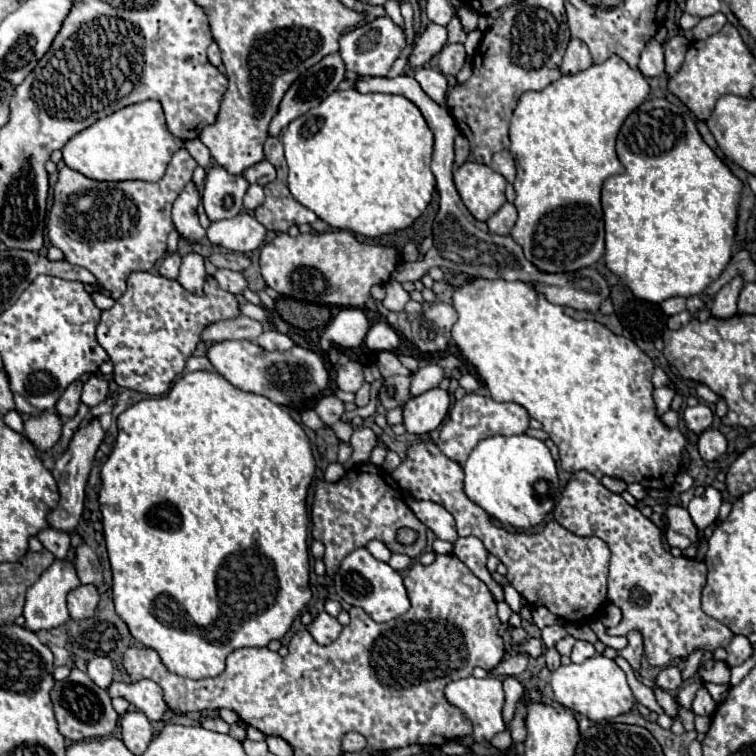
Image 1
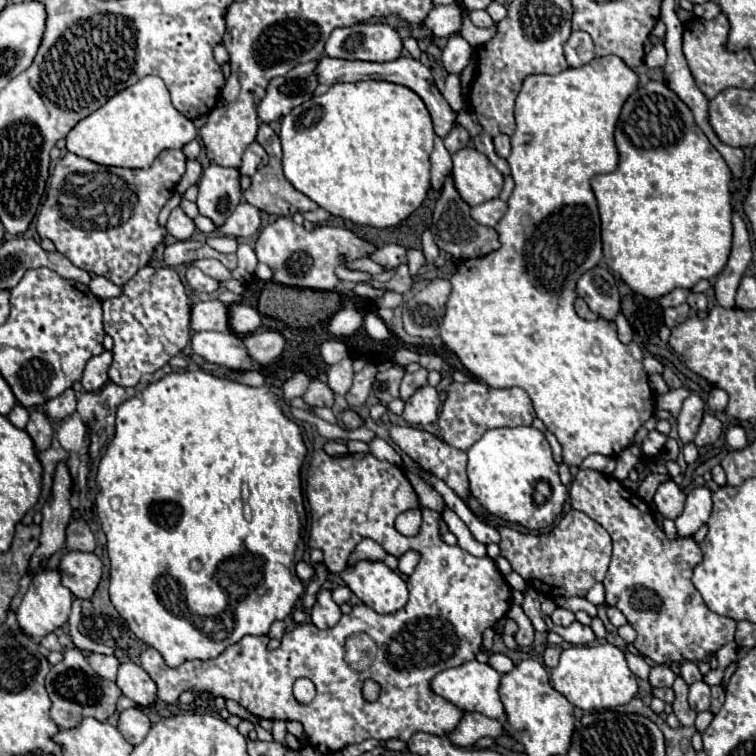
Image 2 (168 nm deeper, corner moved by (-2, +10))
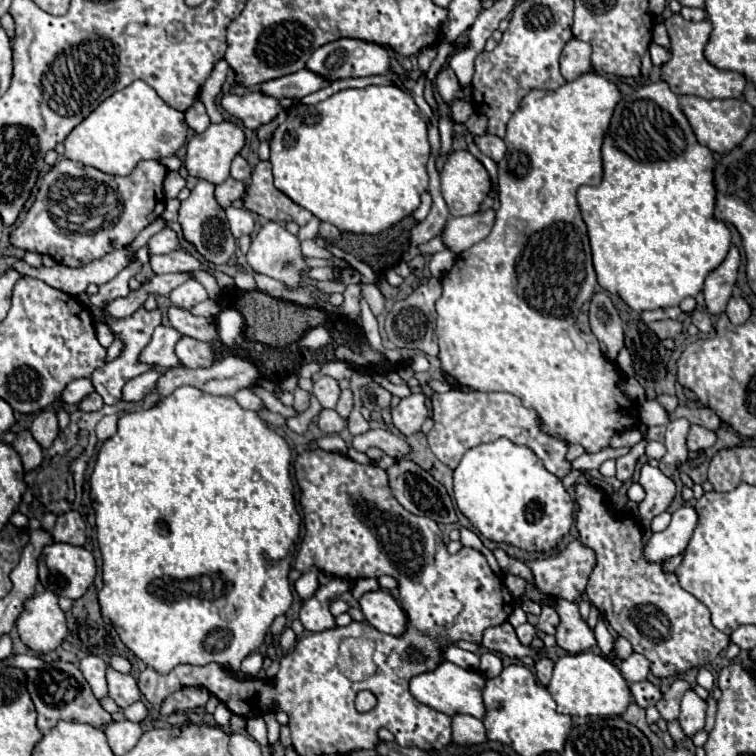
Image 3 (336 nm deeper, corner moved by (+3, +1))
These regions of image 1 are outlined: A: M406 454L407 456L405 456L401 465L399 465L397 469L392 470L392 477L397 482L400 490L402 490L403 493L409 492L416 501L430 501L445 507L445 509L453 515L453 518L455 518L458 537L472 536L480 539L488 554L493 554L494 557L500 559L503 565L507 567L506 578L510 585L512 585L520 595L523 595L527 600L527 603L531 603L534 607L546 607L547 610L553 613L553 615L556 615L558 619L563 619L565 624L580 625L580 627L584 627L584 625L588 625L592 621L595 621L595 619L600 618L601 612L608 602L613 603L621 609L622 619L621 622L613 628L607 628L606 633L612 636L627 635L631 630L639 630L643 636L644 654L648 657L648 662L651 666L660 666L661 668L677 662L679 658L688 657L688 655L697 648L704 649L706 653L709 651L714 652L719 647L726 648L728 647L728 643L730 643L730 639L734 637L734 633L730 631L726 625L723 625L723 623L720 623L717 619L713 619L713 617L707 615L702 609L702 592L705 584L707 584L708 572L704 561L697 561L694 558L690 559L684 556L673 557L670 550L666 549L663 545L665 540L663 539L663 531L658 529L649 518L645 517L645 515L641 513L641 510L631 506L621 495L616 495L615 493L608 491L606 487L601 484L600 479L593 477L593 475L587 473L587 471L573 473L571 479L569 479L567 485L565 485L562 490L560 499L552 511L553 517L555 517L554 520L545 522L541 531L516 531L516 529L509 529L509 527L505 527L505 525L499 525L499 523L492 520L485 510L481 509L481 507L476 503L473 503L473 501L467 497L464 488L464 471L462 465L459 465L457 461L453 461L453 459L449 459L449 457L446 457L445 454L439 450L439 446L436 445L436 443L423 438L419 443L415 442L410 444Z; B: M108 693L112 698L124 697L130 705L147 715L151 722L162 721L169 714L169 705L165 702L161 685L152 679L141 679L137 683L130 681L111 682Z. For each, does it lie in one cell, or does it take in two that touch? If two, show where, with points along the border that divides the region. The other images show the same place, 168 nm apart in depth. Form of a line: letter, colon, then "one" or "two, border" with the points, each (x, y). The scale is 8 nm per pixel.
A: two, border (554, 520), (579, 536), (598, 536), (607, 545), (610, 552), (606, 593), (608, 601)
B: one

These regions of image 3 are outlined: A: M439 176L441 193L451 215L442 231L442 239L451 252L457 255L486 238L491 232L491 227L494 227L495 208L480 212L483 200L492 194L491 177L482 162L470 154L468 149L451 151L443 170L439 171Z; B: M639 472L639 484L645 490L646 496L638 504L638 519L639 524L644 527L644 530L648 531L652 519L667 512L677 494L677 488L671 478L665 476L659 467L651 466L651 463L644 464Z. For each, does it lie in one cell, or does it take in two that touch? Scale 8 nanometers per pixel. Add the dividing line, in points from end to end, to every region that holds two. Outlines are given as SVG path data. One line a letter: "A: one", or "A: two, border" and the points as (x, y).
A: two, border (479, 211), (465, 215), (451, 217)
B: one

